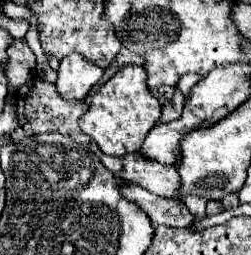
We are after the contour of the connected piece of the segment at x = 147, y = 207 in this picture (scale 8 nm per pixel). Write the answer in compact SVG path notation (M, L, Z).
M121 183L121 195L129 201L137 203L151 219L153 225L167 225L167 227L189 227L193 223L193 215L187 211L181 199L165 199L141 189L135 183Z

